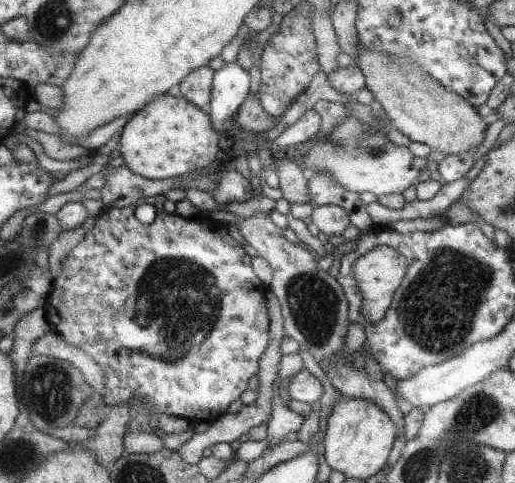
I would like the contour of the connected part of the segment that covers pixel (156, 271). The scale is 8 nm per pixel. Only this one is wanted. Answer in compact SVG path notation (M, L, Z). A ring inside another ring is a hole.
M163 194L141 197L130 205L109 208L99 215L83 240L78 242L61 261L60 273L52 280L45 305L46 321L51 325L52 331L62 337L68 345L82 349L85 355L99 366L103 374L101 401L106 407L127 406L132 413L131 419L126 423L125 433L153 434L158 426L156 413L172 415L186 421L197 418L207 422L226 414L230 403L240 398L240 394L247 390L247 382L257 376L260 357L269 342L269 317L264 299L268 287L252 272L250 256L228 235L226 224L216 221L199 223L188 217L182 218L176 213L166 213L162 207L164 200ZM142 203L148 203L155 208L155 218L150 224L142 224L134 218L135 207ZM134 391L139 392L141 397L134 399Z

